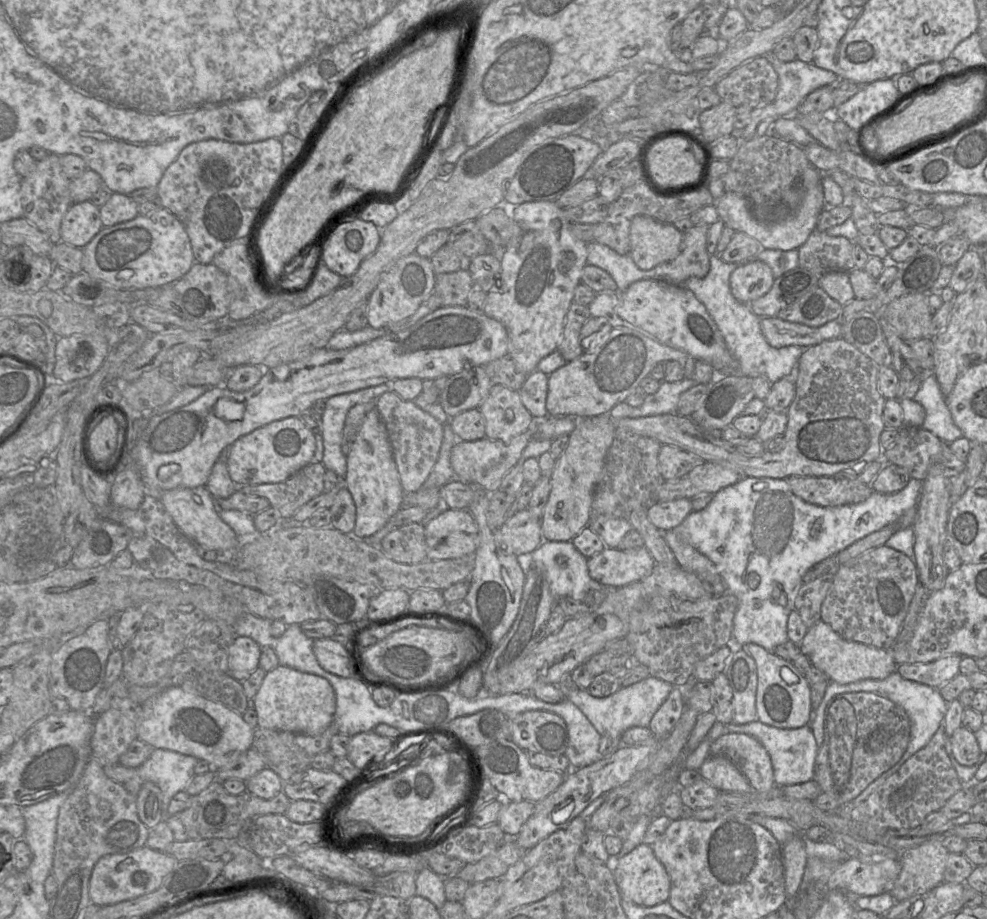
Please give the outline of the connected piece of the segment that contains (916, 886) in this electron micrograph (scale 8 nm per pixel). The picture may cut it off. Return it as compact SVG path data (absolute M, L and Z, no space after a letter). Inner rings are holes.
M930 839L901 852L901 871L890 892L895 901L927 893L943 883L948 855L940 839Z

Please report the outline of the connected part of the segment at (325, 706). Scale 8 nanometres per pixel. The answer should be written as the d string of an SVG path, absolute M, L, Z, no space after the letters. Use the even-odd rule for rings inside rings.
M284 665L266 672L261 687L250 700L258 717L258 727L315 736L333 722L336 712L336 694L325 678Z

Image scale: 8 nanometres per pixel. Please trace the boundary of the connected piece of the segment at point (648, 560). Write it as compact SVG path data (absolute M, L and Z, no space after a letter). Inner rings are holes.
M606 547L588 558L588 571L597 582L622 587L648 577L655 562L644 547L620 550Z

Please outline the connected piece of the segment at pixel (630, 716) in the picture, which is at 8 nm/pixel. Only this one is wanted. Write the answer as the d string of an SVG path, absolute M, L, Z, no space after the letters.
M649 676L639 682L621 687L606 697L595 697L586 689L574 690L566 695L566 699L574 703L588 718L600 734L609 734L619 739L628 728L639 726L649 727L650 722L675 686L663 679Z

